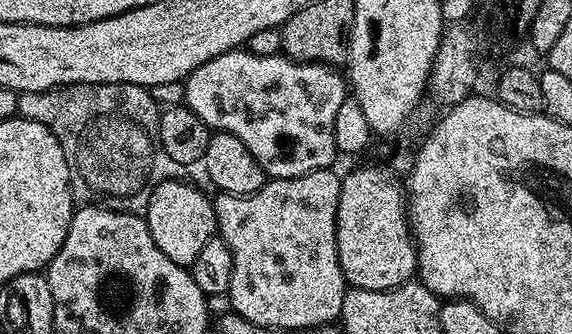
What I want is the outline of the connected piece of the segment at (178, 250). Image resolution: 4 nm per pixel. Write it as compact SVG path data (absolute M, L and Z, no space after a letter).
M175 179L160 183L160 187L156 187L156 191L152 191L152 199L148 199L148 207L144 210L146 226L152 239L156 239L156 247L160 247L160 251L164 251L164 255L168 255L168 259L172 259L172 263L187 267L196 259L196 255L200 255L204 243L208 243L208 239L212 239L218 231L211 194L201 193L196 186L189 185L188 182L189 180L186 179Z

